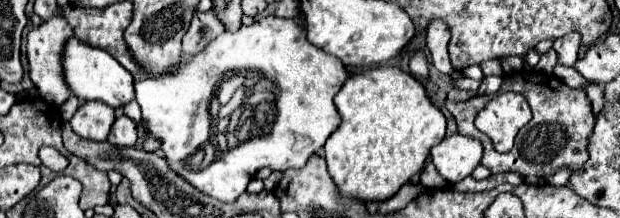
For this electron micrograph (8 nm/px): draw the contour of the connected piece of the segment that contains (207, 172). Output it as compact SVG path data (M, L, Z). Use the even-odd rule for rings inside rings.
M267 16L235 32L225 30L203 52L181 62L171 74L135 80L135 100L143 110L147 130L161 138L161 150L169 166L199 192L221 202L235 202L259 168L275 166L277 172L303 168L323 148L331 132L341 124L333 98L345 80L345 64L333 54L309 46L305 30L295 20ZM227 70L259 70L275 82L279 96L269 116L259 116L257 112L255 122L243 124L247 140L239 140L237 146L223 150L223 142L209 142L209 102Z

